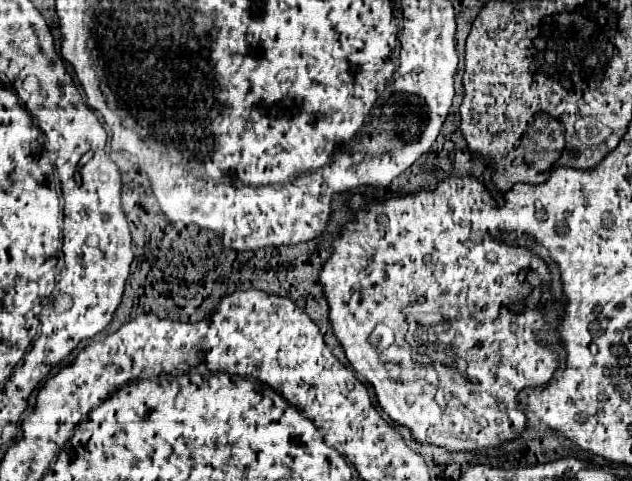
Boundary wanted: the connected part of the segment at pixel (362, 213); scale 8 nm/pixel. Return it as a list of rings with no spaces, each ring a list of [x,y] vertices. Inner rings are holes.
[[[472,177],[446,179],[434,193],[420,191],[416,197],[390,199],[384,203],[366,203],[360,195],[354,195],[350,207],[356,211],[358,219],[350,221],[342,237],[332,243],[334,251],[324,263],[320,283],[324,285],[324,293],[330,305],[334,333],[342,343],[348,361],[352,361],[354,371],[364,375],[374,385],[380,407],[390,415],[390,419],[410,427],[412,439],[418,443],[440,445],[448,451],[472,451],[482,447],[498,447],[506,439],[516,439],[526,427],[524,413],[516,409],[518,391],[522,387],[548,383],[558,367],[556,355],[542,347],[532,333],[532,321],[541,319],[542,310],[553,303],[551,288],[544,293],[538,306],[530,307],[530,285],[524,281],[524,271],[532,267],[538,269],[543,274],[543,280],[550,285],[551,276],[546,271],[546,263],[522,247],[510,247],[492,237],[488,215],[494,211],[496,203],[490,199],[482,181]],[[418,297],[426,297],[426,303],[436,305],[436,311],[448,323],[448,331],[456,331],[456,349],[466,361],[472,363],[472,381],[467,376],[462,380],[461,371],[457,367],[438,366],[437,385],[428,383],[424,377],[416,379],[416,375],[412,375],[412,379],[396,381],[390,377],[392,369],[380,367],[386,363],[382,361],[384,353],[380,349],[382,329],[392,327],[392,321],[396,319],[402,303],[416,307],[414,299]],[[439,388],[444,390],[445,401],[448,402],[446,407],[434,399]],[[452,407],[460,413],[472,409],[470,413],[478,413],[478,417],[455,415]]]

